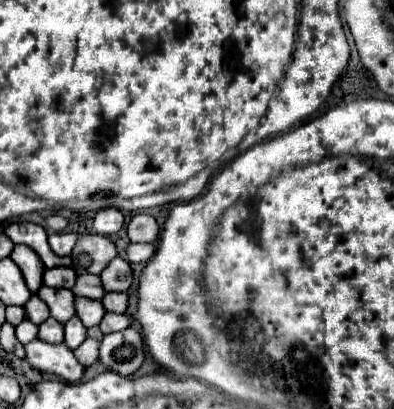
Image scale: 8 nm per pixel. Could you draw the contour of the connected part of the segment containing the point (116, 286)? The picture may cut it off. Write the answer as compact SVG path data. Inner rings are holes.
M114 257L108 267L100 273L104 291L128 291L132 285L132 269L128 261Z

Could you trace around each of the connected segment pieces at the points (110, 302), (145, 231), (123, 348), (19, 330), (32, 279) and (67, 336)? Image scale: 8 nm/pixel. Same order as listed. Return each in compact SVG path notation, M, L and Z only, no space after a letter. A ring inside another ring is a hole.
M106 293L102 297L102 305L106 311L112 313L124 313L128 307L128 295L126 293Z
M134 215L128 223L128 239L132 243L154 243L158 239L158 223L150 215Z
M134 327L106 335L100 343L100 361L106 369L130 377L144 363L142 335Z
M24 319L24 321L16 327L16 337L18 337L18 341L20 341L22 345L26 345L28 341L34 341L34 339L38 337L38 327L36 327L32 321Z
M16 245L10 257L22 269L28 289L32 293L38 293L38 289L42 287L42 275L44 275L44 263L40 261L40 257L36 257L36 253L32 253L32 249L24 245Z
M72 317L66 325L64 325L64 343L70 349L76 349L78 345L82 345L86 339L86 327L82 325L82 321L78 317Z

